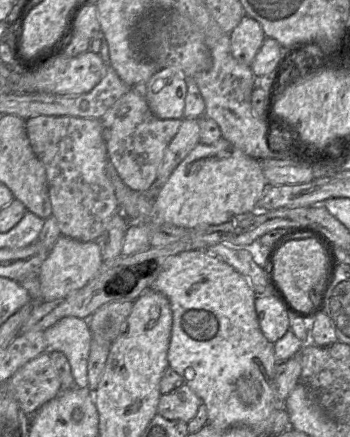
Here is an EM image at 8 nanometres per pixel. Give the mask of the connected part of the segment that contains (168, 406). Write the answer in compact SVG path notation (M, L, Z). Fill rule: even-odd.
M186 384L170 393L161 394L157 413L168 420L191 421L203 401Z

